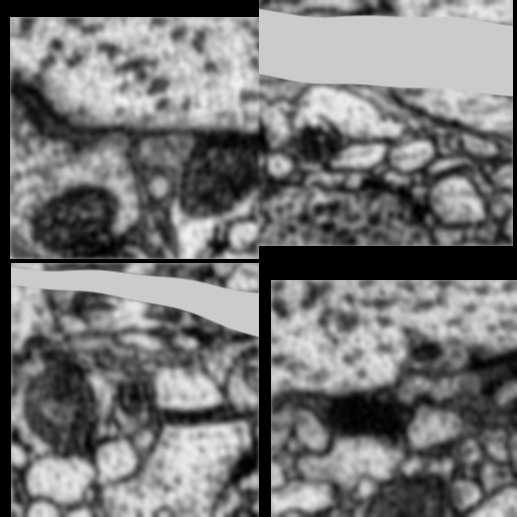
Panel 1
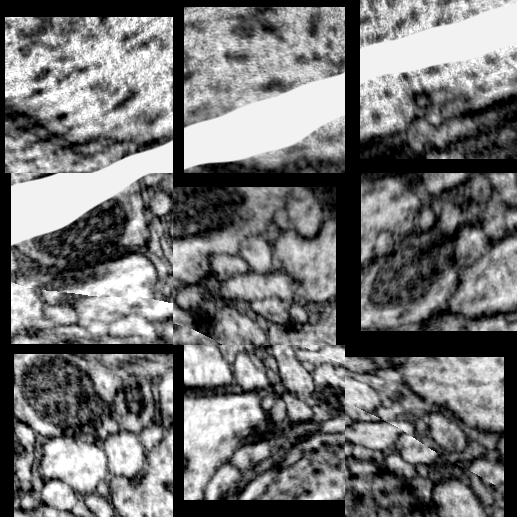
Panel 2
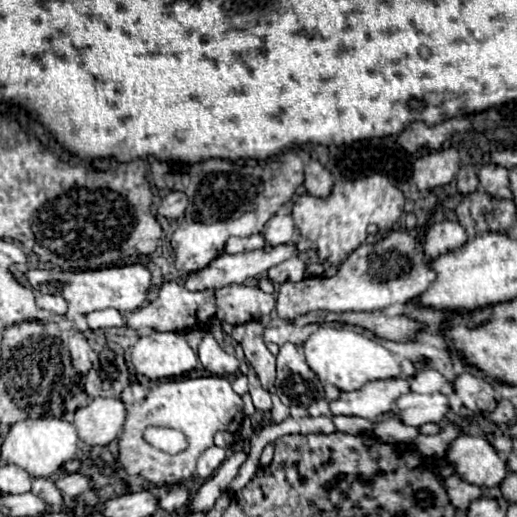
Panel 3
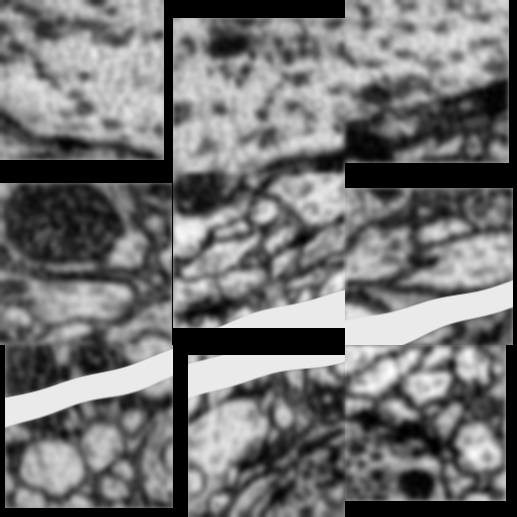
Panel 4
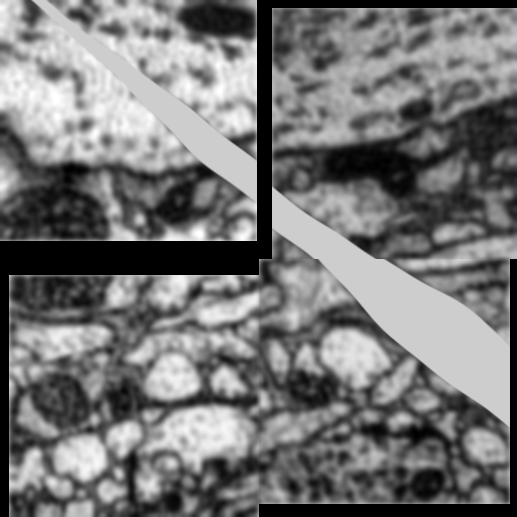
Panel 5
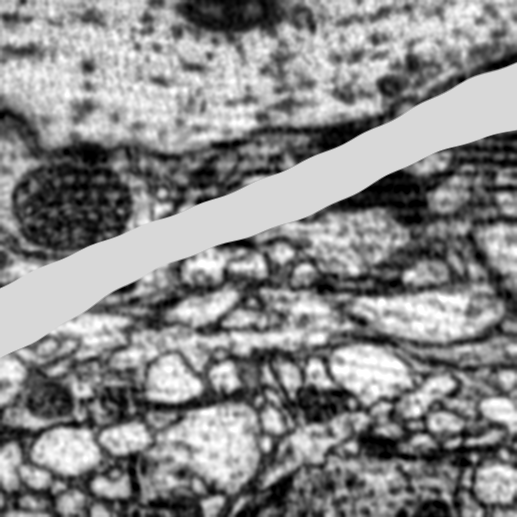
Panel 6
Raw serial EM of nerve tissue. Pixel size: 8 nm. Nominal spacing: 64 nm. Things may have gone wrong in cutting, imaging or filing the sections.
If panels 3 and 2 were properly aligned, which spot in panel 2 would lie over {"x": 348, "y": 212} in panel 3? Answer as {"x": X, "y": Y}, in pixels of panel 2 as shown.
{"x": 328, "y": 258}

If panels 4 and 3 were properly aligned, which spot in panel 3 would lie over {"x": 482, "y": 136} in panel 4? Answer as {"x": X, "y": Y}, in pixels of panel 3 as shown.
{"x": 476, "y": 163}

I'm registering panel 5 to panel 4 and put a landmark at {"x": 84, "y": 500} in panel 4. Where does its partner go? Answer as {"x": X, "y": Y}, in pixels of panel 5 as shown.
{"x": 81, "y": 508}

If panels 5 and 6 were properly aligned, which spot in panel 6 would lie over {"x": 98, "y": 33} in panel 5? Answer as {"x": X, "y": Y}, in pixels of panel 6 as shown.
{"x": 100, "y": 25}

